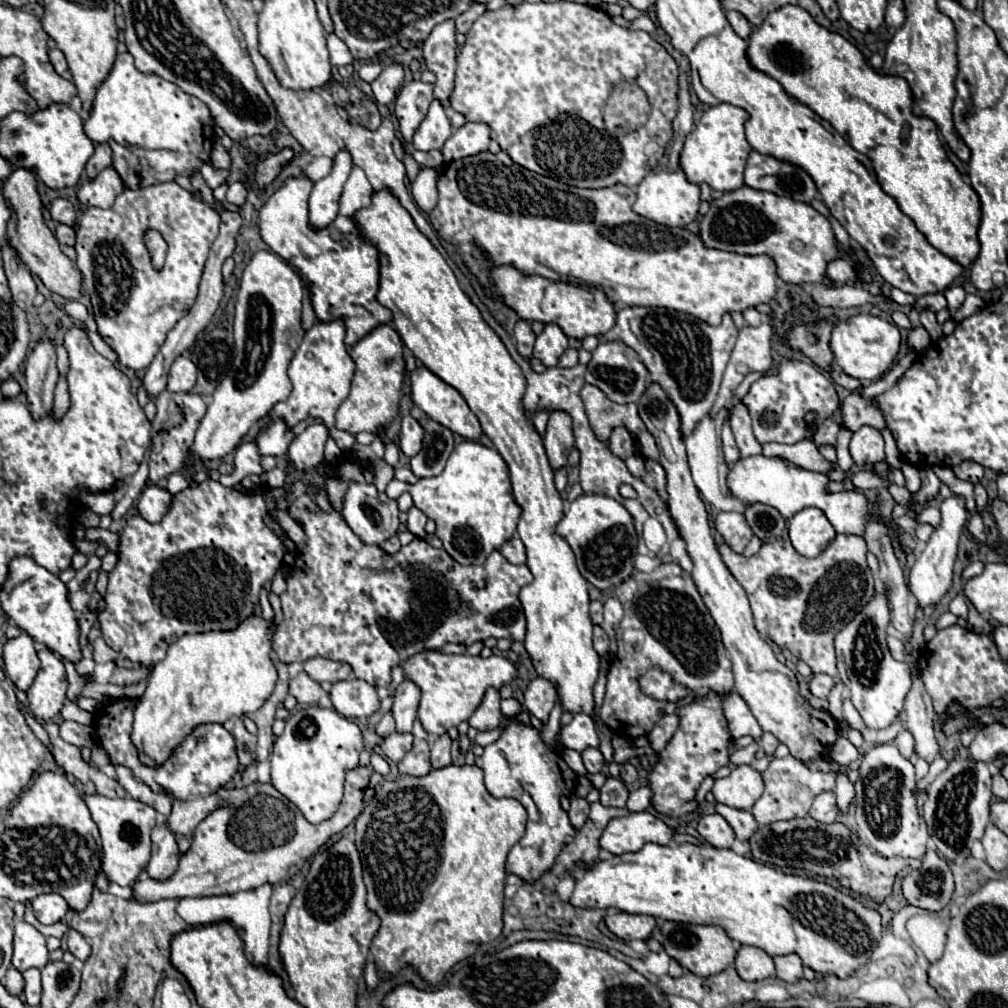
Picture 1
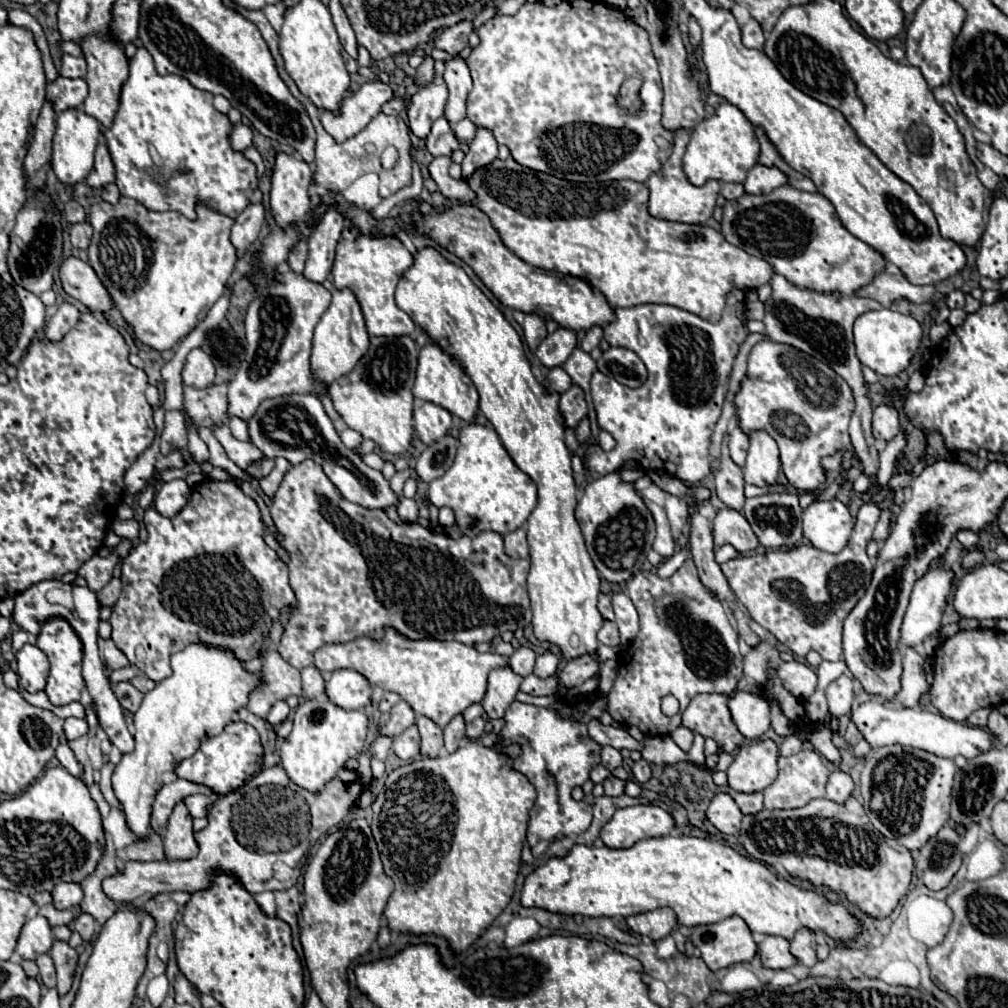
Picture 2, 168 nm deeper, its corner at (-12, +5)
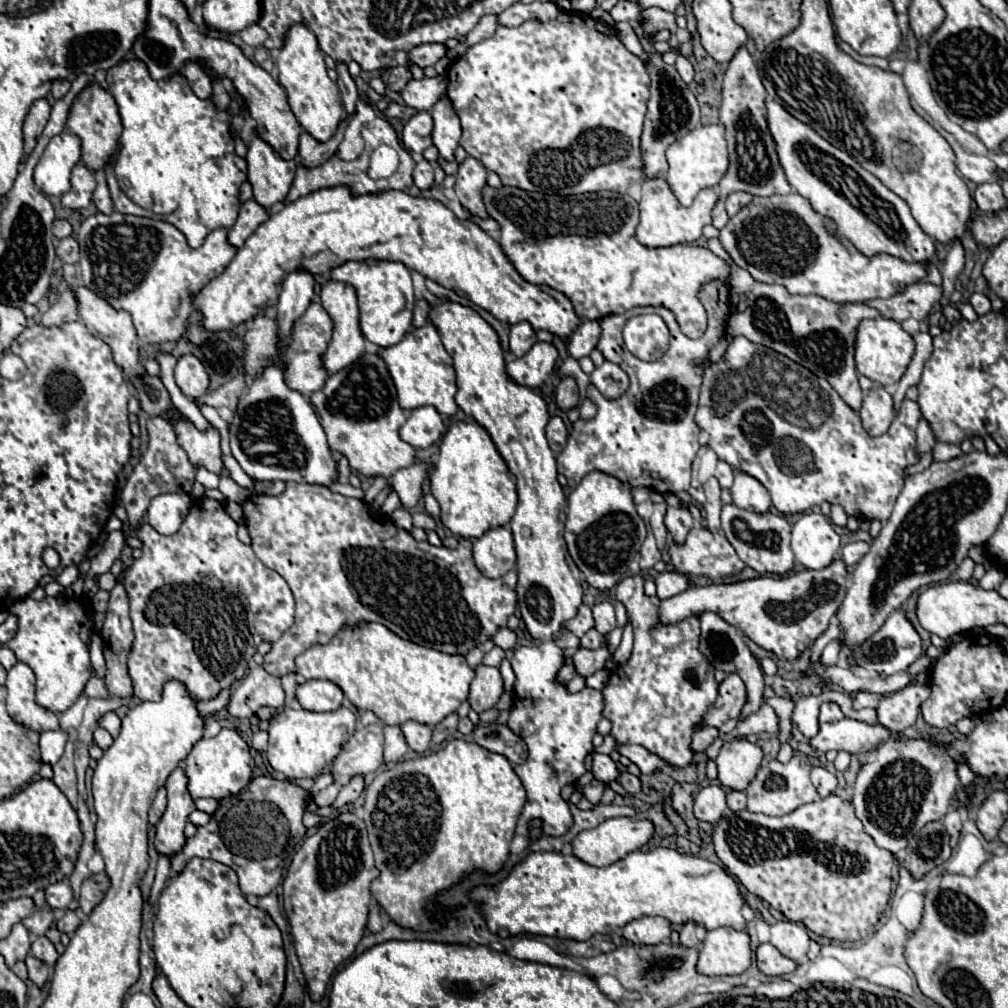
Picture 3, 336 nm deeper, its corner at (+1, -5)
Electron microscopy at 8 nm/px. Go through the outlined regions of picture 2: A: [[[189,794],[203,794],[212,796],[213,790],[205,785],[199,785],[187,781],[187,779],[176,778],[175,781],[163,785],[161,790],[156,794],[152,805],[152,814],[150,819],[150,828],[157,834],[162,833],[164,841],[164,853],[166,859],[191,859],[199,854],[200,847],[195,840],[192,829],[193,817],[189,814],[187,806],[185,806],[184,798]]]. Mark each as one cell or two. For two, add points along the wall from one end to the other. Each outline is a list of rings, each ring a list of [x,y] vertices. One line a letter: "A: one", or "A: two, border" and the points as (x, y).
A: two, border (183, 799), (181, 798), (172, 807), (162, 832)

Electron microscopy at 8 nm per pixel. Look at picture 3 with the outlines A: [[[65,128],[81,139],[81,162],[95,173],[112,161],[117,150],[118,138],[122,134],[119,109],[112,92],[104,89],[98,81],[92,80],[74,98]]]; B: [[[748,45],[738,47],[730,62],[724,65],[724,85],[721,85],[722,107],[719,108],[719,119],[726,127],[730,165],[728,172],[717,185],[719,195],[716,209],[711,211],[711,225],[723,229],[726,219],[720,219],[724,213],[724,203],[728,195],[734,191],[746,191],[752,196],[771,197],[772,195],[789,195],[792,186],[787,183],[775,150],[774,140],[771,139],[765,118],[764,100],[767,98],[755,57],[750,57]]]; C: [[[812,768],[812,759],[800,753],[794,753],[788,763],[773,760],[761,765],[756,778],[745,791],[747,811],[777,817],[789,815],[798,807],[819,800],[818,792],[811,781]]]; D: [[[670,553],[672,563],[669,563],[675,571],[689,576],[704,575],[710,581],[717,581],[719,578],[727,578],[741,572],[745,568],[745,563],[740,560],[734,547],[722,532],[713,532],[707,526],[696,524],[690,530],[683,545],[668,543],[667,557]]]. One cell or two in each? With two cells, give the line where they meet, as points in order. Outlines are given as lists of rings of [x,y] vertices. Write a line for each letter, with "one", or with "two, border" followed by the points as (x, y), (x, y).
A: one
B: one
C: one
D: one

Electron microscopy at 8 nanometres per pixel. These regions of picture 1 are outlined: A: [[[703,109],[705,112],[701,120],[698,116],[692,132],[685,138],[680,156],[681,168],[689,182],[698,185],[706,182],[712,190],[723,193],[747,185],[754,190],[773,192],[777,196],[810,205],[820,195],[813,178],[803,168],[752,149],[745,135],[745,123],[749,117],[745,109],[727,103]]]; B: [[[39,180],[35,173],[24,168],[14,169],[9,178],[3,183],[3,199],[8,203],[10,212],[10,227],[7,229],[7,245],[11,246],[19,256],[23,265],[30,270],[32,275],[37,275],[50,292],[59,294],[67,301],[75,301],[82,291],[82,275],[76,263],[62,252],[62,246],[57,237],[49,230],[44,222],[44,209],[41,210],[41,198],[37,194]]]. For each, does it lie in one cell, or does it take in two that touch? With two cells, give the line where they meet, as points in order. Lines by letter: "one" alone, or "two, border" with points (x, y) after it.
A: two, border (752, 149), (747, 156), (743, 171), (743, 181), (745, 184)
B: one

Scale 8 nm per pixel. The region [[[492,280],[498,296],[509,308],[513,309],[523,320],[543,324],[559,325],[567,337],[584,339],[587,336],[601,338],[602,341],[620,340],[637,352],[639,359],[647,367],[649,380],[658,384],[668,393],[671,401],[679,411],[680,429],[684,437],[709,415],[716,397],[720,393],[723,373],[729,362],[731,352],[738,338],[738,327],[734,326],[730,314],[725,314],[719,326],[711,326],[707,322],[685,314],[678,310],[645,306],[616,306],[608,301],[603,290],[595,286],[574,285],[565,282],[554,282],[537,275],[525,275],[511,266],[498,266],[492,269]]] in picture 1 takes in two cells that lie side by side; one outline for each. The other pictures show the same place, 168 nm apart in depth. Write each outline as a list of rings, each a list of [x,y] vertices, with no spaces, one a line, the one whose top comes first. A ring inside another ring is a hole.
[[[511,266],[492,269],[492,280],[498,296],[523,320],[559,325],[567,337],[584,339],[587,336],[601,338],[616,322],[617,306],[608,301],[603,290],[595,286],[554,282],[537,275],[525,275]]]
[[[617,306],[616,322],[607,333],[602,335],[602,341],[620,340],[637,352],[639,359],[647,367],[649,380],[658,384],[668,393],[671,401],[679,411],[680,429],[684,437],[702,421],[702,418],[709,415],[716,397],[720,393],[720,385],[723,373],[729,362],[731,352],[735,348],[738,338],[738,327],[734,326],[730,314],[725,314],[719,326],[711,326],[707,322],[685,314],[678,310],[670,310],[660,307],[645,306]]]

